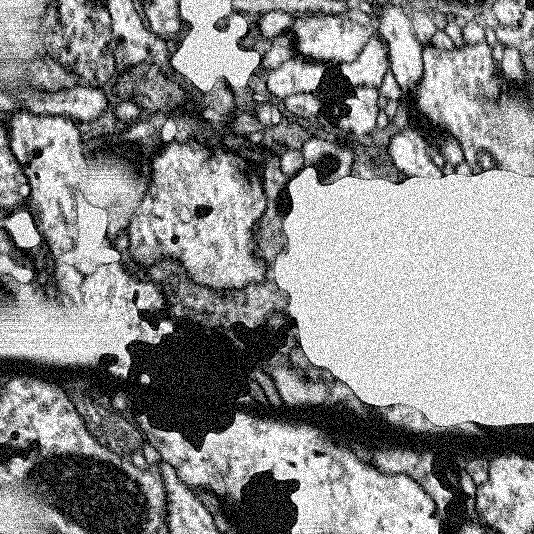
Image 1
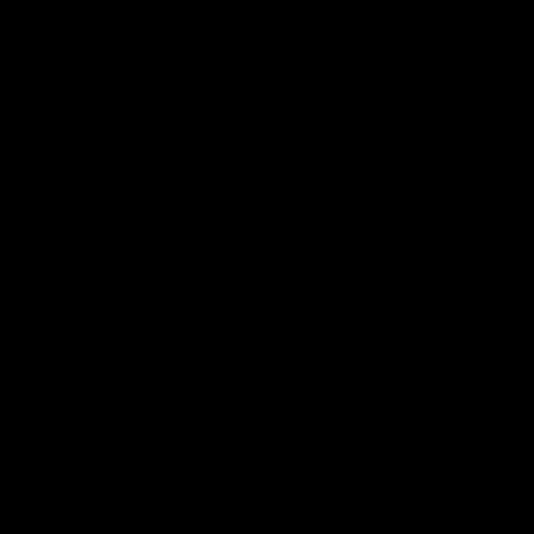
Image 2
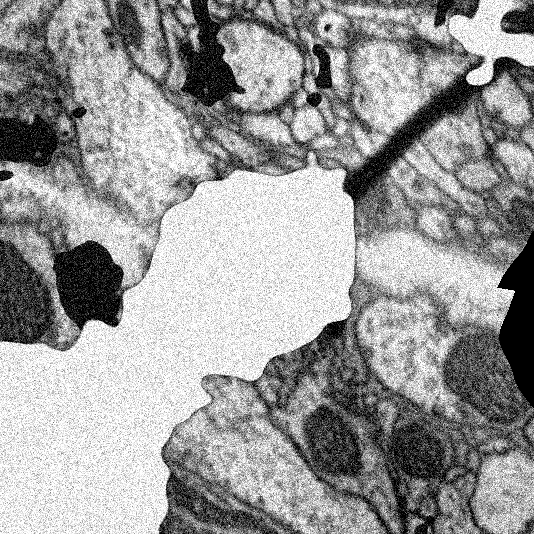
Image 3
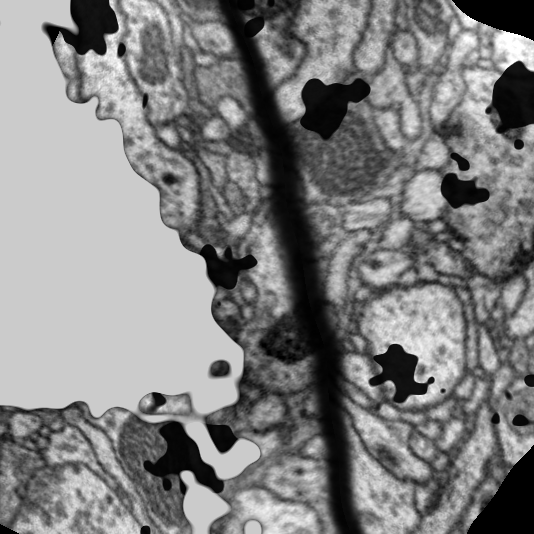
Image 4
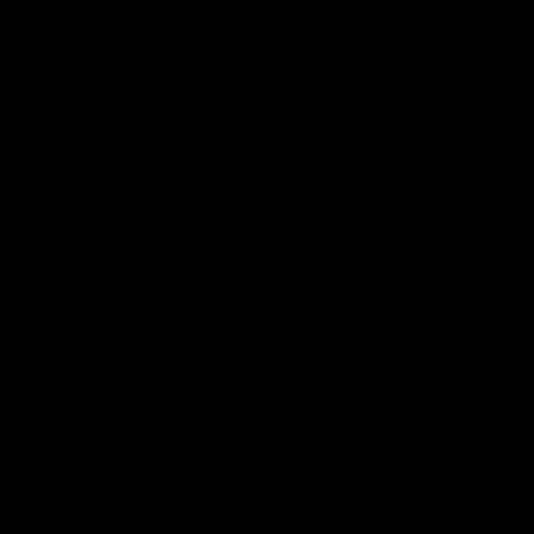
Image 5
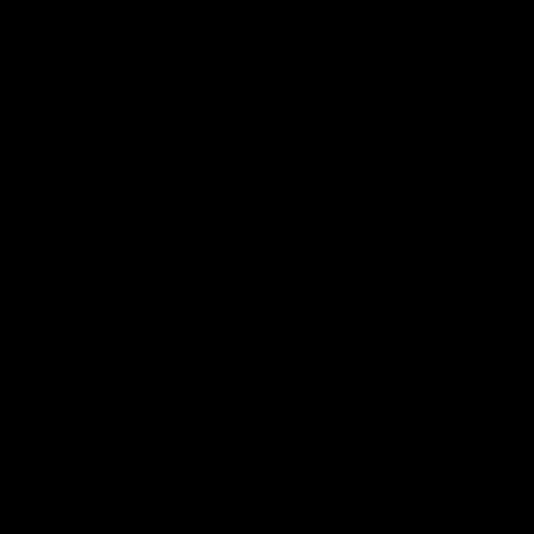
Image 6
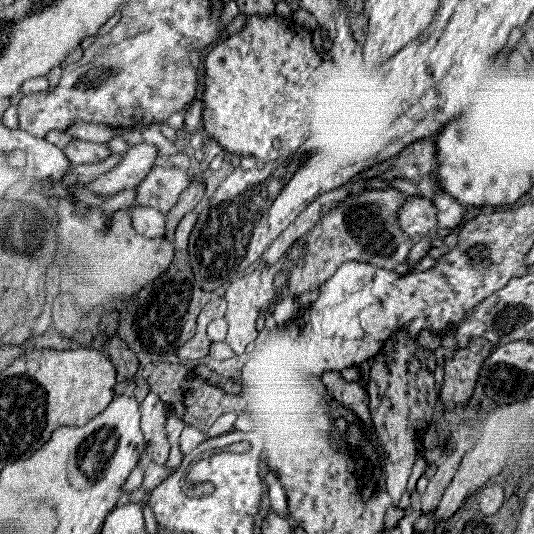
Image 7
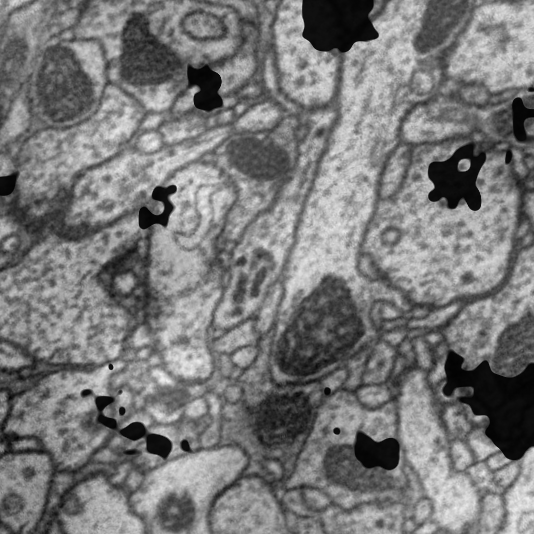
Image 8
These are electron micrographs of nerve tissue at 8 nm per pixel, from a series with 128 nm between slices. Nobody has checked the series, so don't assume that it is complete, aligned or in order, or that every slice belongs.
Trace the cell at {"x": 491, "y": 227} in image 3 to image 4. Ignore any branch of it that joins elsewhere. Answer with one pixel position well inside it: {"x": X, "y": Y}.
{"x": 383, "y": 87}

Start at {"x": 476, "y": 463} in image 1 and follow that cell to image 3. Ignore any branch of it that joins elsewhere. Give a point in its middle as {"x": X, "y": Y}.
{"x": 428, "y": 510}

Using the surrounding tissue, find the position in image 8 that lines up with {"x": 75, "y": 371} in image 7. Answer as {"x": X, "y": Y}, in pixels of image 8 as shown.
{"x": 263, "y": 505}

